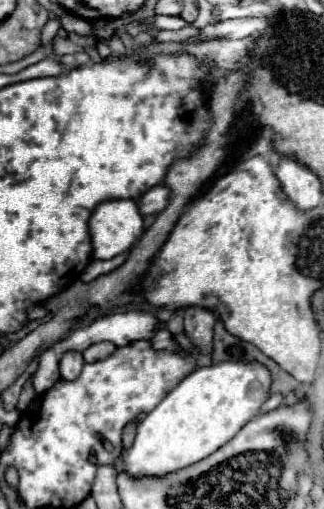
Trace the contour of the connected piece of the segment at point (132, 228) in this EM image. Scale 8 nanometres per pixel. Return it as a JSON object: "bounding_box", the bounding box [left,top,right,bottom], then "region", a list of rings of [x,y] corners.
{"bounding_box":[90,200,144,260],"region":[[[134,200],[102,202],[90,218],[90,236],[92,236],[92,246],[94,246],[94,258],[108,260],[122,252],[128,252],[134,246],[134,242],[142,236],[142,232],[144,232],[144,220],[142,220],[142,214],[138,214],[138,204]]]}

